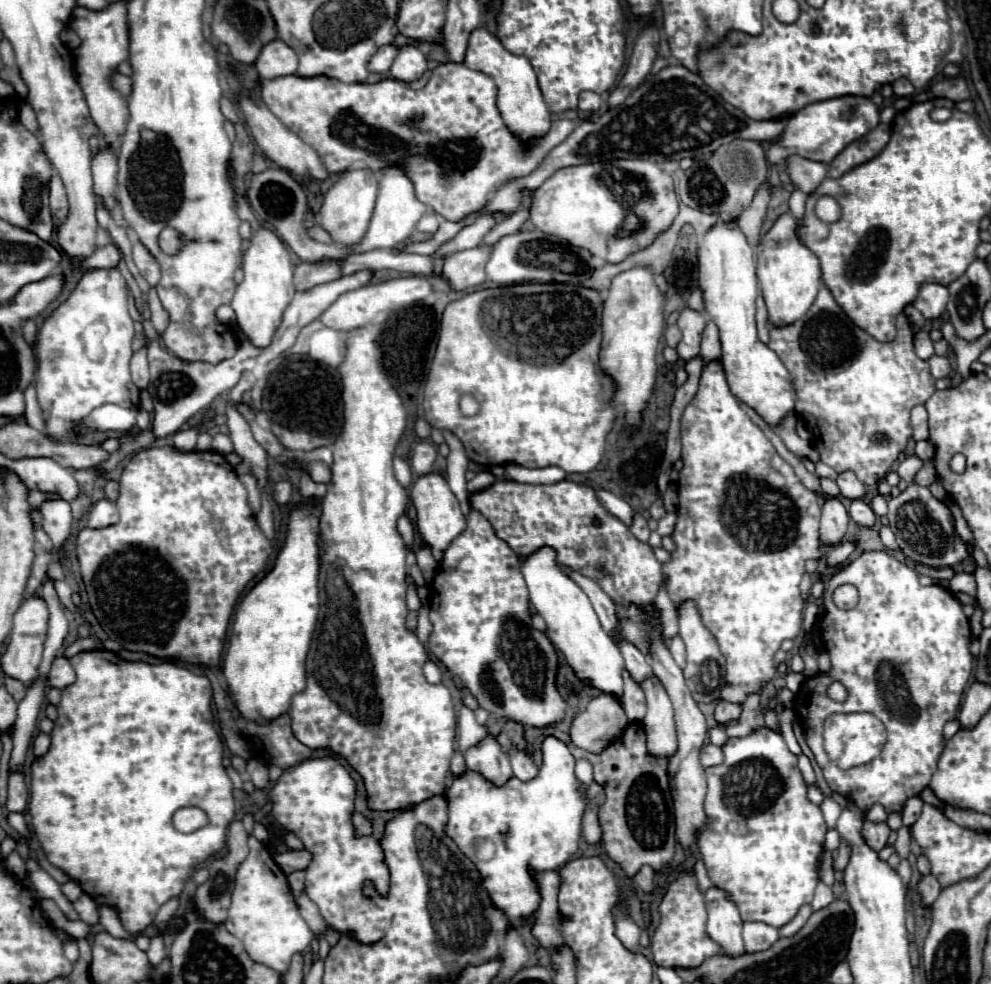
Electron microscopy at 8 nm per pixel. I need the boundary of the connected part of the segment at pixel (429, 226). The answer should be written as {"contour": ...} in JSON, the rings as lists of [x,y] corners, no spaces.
{"contour":[[[432,213],[422,215],[422,219],[416,223],[416,229],[422,233],[434,233],[438,229],[438,217]]]}

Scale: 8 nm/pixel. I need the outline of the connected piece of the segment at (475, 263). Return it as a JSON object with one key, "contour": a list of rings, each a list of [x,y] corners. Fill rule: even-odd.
{"contour":[[[474,247],[470,251],[454,253],[444,261],[440,277],[454,289],[464,291],[468,287],[478,287],[486,281],[484,265],[490,255],[490,247]]]}

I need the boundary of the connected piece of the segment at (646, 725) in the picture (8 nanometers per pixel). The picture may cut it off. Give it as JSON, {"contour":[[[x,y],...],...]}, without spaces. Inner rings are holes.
{"contour":[[[656,677],[644,681],[642,689],[646,693],[648,711],[640,725],[646,733],[648,755],[670,759],[674,755],[674,751],[678,749],[674,709],[672,709],[670,697],[666,695],[666,689],[662,687],[662,683],[658,683]]]}

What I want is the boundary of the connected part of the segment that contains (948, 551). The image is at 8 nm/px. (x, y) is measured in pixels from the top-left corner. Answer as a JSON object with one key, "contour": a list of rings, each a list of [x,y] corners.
{"contour":[[[910,483],[906,491],[902,491],[898,497],[892,497],[888,501],[888,519],[890,519],[890,529],[896,535],[898,547],[914,563],[942,569],[948,567],[948,563],[958,563],[968,557],[968,547],[954,531],[950,509],[942,501],[934,499],[928,487]]]}

